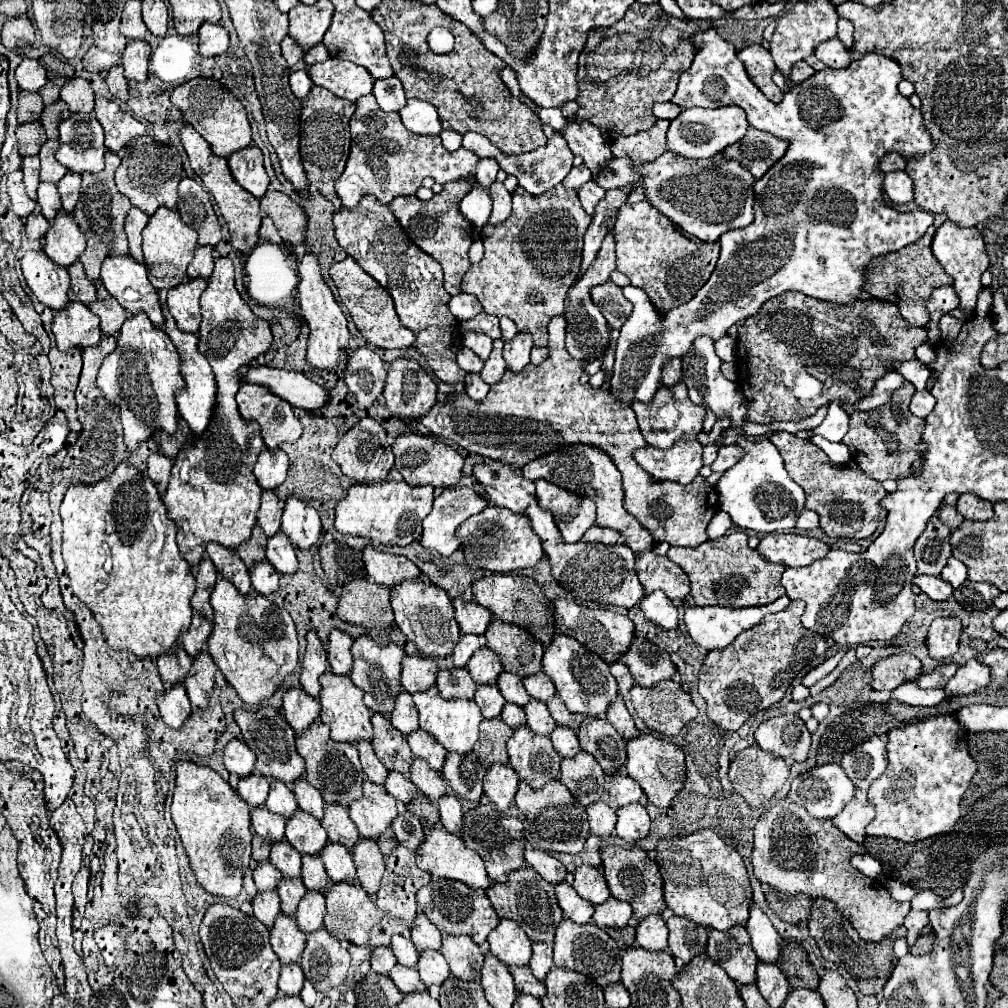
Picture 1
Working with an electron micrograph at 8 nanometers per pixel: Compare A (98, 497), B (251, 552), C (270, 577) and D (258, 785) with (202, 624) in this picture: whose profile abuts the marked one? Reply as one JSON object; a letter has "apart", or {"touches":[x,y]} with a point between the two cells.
{"A":{"touches":[186,629]},"B":"apart","C":"apart","D":"apart"}

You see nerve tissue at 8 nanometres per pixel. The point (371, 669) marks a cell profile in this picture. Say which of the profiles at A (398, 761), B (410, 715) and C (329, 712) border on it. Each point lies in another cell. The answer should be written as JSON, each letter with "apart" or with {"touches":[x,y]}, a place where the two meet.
{"A":{"touches":[381,714]},"B":{"touches":[394,703]},"C":{"touches":[362,694]}}

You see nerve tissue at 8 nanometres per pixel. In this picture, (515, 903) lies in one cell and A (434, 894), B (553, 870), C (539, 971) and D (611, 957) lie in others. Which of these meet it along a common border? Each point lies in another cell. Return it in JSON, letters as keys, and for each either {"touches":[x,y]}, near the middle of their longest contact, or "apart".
{"A":{"touches":[492,905]},"B":{"touches":[540,875]},"C":{"touches":[544,942]},"D":{"touches":[555,930]}}

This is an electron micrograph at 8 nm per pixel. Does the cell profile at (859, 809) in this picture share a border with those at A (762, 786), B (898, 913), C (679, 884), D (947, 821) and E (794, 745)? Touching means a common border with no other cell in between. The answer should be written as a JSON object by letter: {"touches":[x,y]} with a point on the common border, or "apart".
{"A":"apart","B":{"touches":[845,834]},"C":"apart","D":{"touches":[873,816]},"E":"apart"}

